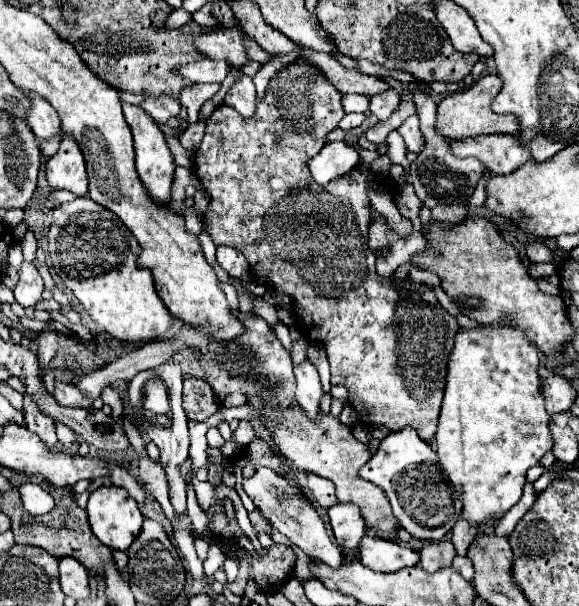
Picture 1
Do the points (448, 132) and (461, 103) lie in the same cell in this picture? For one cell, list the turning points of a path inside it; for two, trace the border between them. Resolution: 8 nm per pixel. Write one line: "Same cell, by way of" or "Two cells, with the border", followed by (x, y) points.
Same cell, by way of (458, 120)

